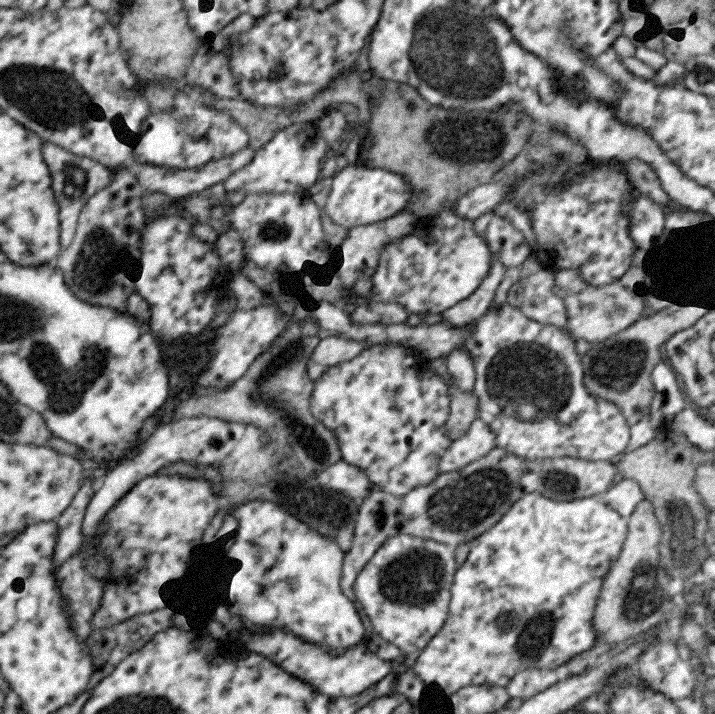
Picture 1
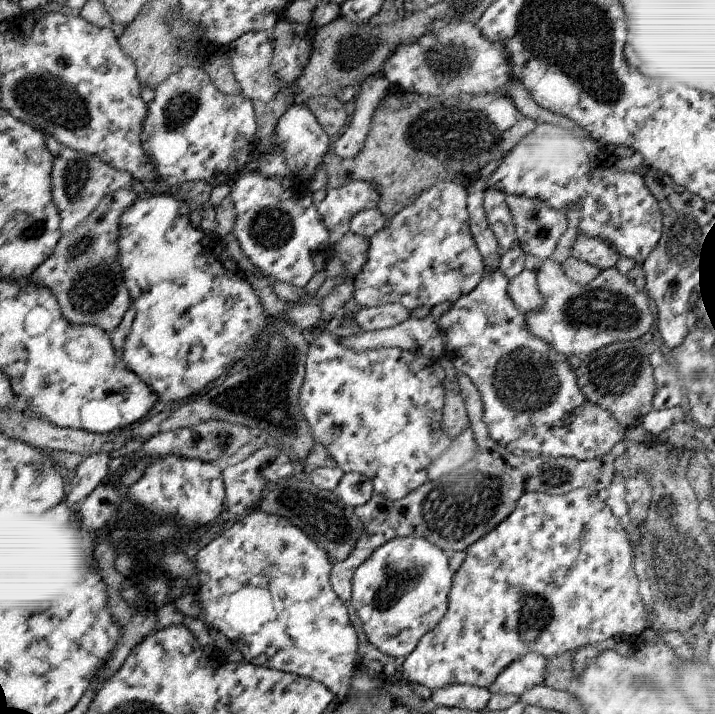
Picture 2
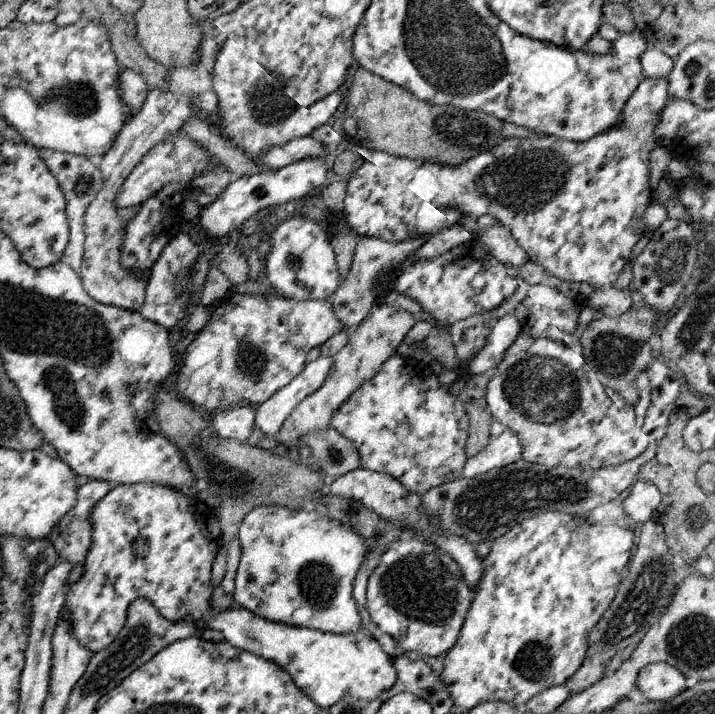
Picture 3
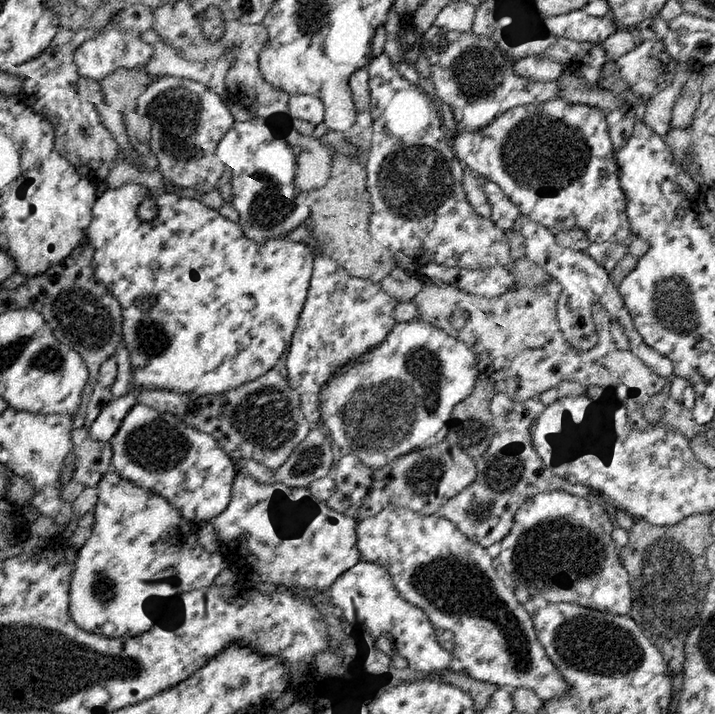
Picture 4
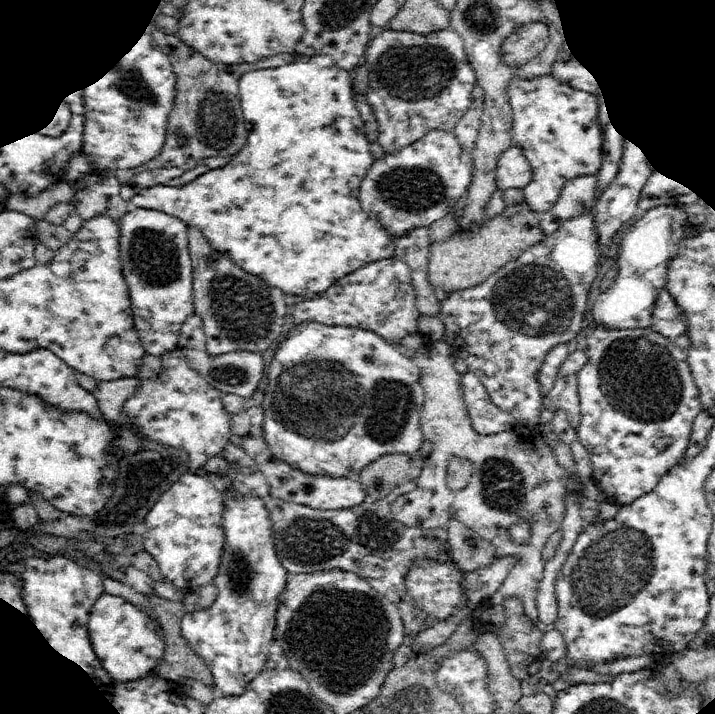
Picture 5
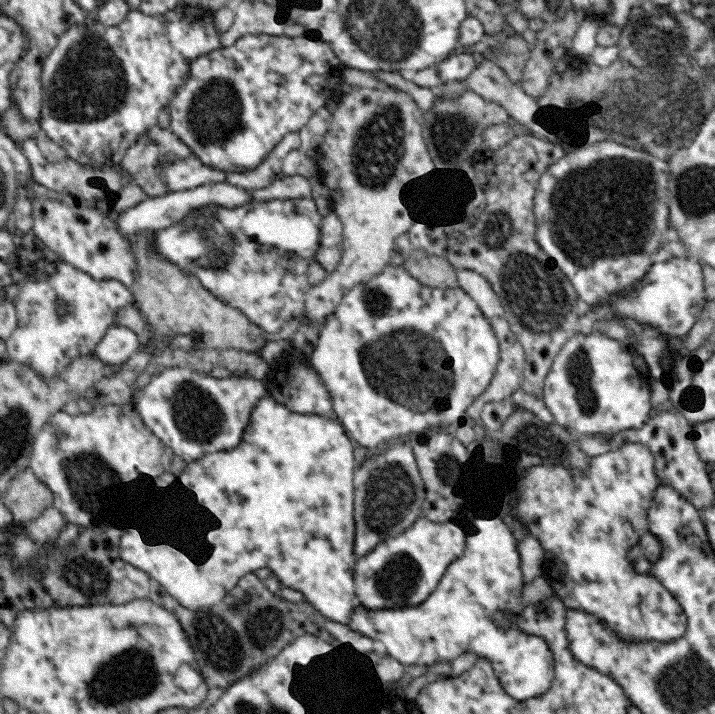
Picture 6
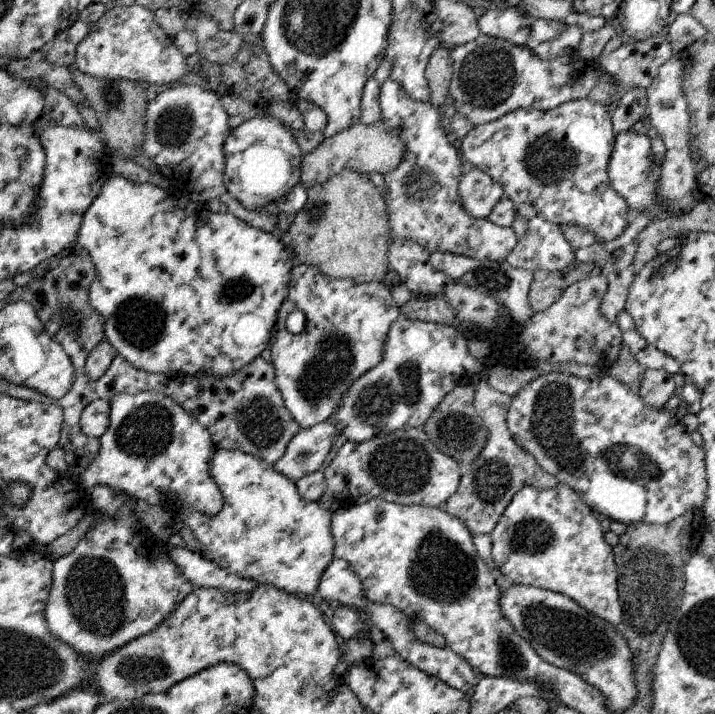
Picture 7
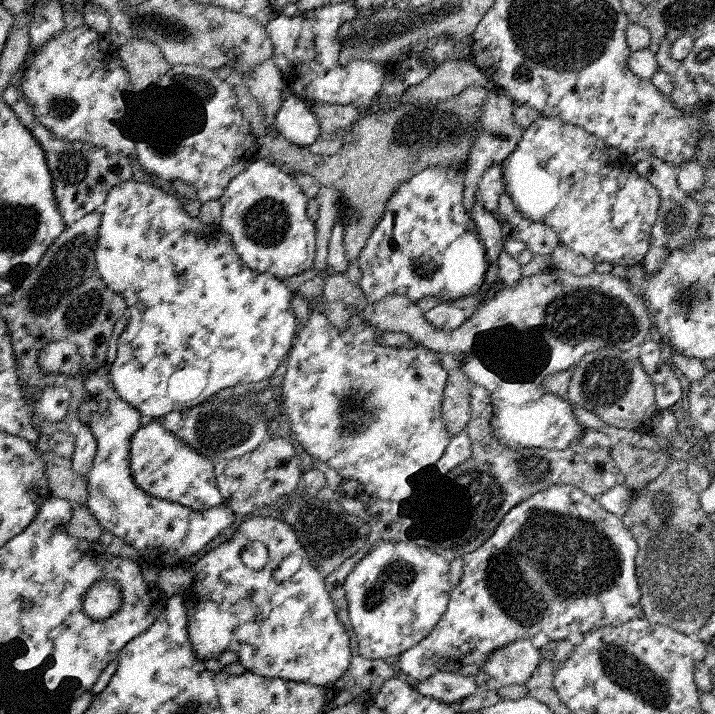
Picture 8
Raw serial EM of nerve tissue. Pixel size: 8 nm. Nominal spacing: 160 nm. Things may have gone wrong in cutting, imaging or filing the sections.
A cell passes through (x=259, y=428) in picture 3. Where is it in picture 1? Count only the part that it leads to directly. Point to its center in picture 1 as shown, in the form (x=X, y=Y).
(x=330, y=352)

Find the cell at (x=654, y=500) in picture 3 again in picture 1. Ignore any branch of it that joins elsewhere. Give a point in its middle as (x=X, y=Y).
(x=628, y=494)

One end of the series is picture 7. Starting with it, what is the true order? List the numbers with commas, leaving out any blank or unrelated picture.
7, 4, 5, 6, 8, 2, 1, 3

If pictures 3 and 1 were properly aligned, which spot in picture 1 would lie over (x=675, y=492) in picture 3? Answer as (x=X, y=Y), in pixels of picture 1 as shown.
(x=667, y=484)

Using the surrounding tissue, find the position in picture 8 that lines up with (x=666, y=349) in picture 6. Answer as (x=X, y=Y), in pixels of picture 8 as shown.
(x=443, y=654)

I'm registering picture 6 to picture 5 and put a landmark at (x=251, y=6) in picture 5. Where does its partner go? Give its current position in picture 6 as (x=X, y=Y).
(x=130, y=645)

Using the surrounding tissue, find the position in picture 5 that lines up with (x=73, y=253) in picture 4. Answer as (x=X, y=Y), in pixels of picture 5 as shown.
(x=250, y=63)

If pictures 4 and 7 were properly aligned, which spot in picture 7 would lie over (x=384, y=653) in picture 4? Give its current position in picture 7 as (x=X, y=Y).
(x=375, y=648)

